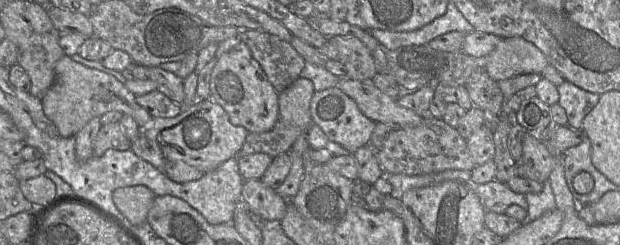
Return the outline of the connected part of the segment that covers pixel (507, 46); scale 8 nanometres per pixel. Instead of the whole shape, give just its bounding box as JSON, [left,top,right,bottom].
[482,36,549,81]

